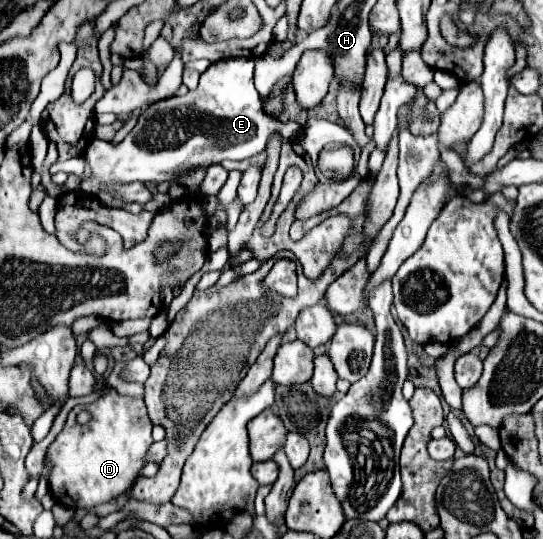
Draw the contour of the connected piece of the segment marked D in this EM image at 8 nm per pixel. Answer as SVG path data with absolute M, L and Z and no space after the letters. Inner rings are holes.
M107 389L89 405L73 407L63 431L47 449L53 465L49 485L55 501L65 507L93 511L95 505L123 495L135 483L145 465L147 449L153 443L151 427L143 397L121 395L115 389ZM81 411L91 413L91 421L87 425L77 423L77 415Z

